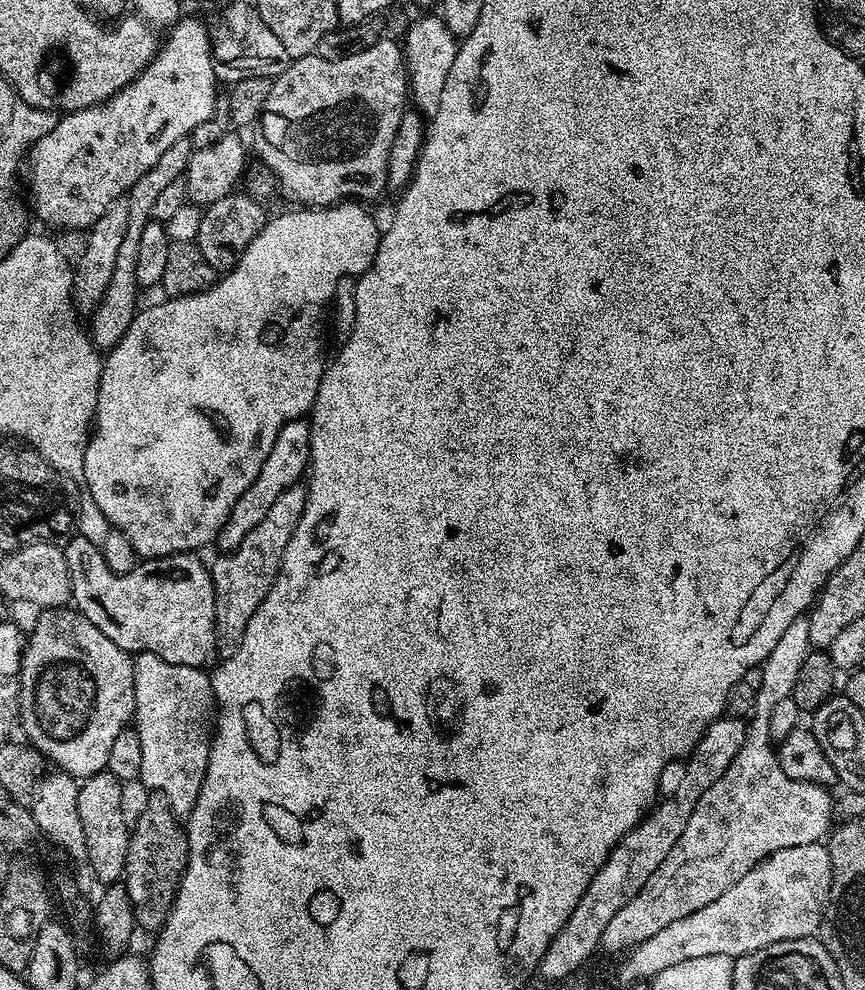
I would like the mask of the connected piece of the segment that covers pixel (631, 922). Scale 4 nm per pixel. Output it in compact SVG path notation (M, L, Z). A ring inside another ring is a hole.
M802 615L786 626L786 634L778 638L778 646L770 650L762 665L762 687L744 730L742 750L738 750L726 774L702 794L686 830L682 830L682 838L678 838L666 862L658 866L638 895L610 918L606 934L600 939L603 951L627 953L658 934L658 930L670 926L670 922L678 922L678 918L710 906L714 898L726 894L738 878L750 874L770 854L786 846L814 844L829 835L834 824L834 796L825 785L786 778L776 760L770 734L770 714L778 702L791 697L794 682L798 682L798 670L802 670L802 662L806 662L810 651L809 640L810 622L807 615Z

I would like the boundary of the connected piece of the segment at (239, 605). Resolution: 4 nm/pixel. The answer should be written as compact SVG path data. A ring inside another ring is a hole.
M295 484L282 494L282 498L278 498L278 502L274 502L274 506L270 506L266 518L262 518L262 522L258 522L258 526L254 526L254 530L246 534L238 550L217 555L217 560L211 561L210 571L216 599L216 655L220 660L230 658L236 653L238 646L242 646L242 634L246 634L246 626L250 618L254 618L258 606L262 606L266 594L270 594L270 586L274 586L276 576L280 573L282 554L286 554L286 546L290 546L290 538L294 530L298 530L298 521L302 518L302 510L307 497L305 485Z

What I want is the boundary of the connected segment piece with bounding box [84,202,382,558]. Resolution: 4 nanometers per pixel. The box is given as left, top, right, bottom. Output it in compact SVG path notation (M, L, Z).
M341 202L331 206L300 206L295 209L297 212L284 212L281 216L273 215L258 234L258 238L254 238L254 242L250 242L250 246L246 246L246 254L242 254L240 261L229 272L223 273L215 284L212 284L209 288L204 288L196 293L195 296L164 298L161 299L161 304L152 304L149 308L141 307L130 322L130 330L126 330L123 338L103 357L100 369L100 385L98 386L98 402L96 403L96 419L88 437L88 444L85 446L84 484L86 485L87 495L88 492L92 495L90 497L91 503L96 504L97 509L105 515L115 531L121 532L129 539L130 546L135 550L137 557L173 556L175 552L192 554L200 550L196 548L204 548L207 544L211 545L222 530L226 518L230 518L230 510L234 510L234 502L238 502L238 498L242 498L242 494L246 494L246 490L250 490L250 482L254 482L254 478L258 478L258 470L262 470L262 462L266 462L266 454L270 454L270 446L274 446L274 438L278 438L278 430L282 430L282 426L286 426L286 422L299 420L311 413L312 404L316 400L318 386L320 385L321 378L324 376L324 369L326 367L326 359L324 360L324 336L320 333L320 327L324 324L324 307L327 304L329 307L333 303L336 287L339 286L340 281L349 278L359 278L371 266L380 245L381 225L376 225L375 218L364 208L367 207L360 202Z

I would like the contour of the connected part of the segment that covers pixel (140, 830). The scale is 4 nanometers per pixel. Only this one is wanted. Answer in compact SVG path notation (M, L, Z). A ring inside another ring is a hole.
M152 792L146 805L146 810L138 818L136 824L131 825L128 833L128 853L126 854L126 866L122 883L129 892L130 902L133 906L133 918L135 923L145 928L149 934L155 933L166 922L168 911L172 909L172 903L176 892L180 889L180 880L184 877L184 871L188 865L188 833L181 817L174 814L170 802L161 792Z

